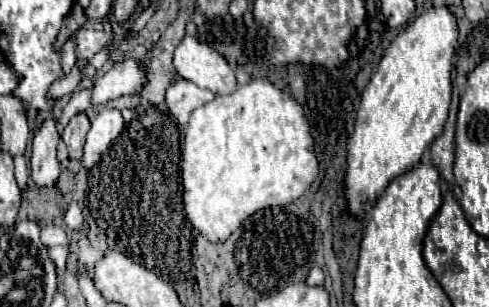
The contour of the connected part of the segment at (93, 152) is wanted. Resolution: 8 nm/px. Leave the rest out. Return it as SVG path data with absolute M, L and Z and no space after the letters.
M103 109L97 113L97 117L91 121L91 129L87 133L87 141L83 147L81 165L85 169L91 169L103 151L109 149L109 145L115 141L115 137L125 127L125 121L121 117L121 111L117 109Z

